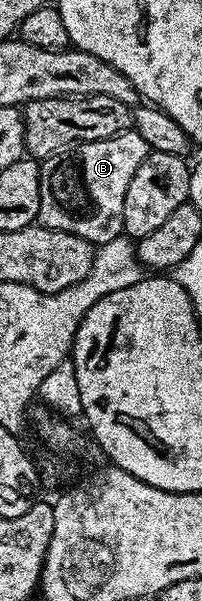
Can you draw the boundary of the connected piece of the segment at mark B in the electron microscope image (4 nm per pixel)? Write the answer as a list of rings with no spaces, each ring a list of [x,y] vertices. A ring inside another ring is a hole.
[[[131,128],[108,136],[104,140],[76,142],[41,159],[40,208],[37,221],[41,225],[80,236],[84,240],[101,244],[116,240],[122,233],[124,192],[136,176],[136,168],[149,154],[151,148],[144,144],[144,136]]]

